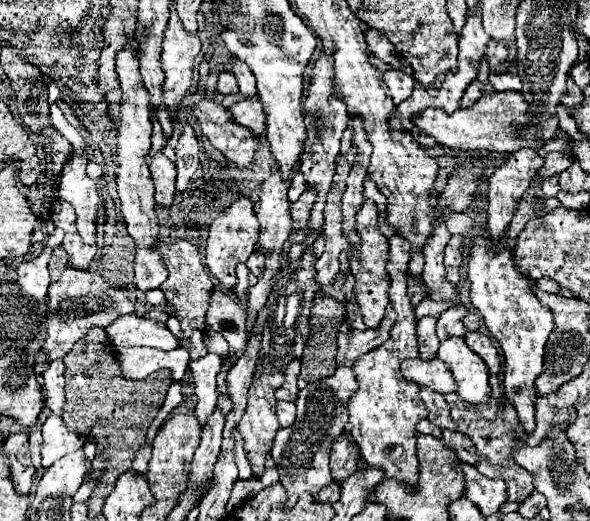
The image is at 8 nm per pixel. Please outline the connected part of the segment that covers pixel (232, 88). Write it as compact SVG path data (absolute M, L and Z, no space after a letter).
M230 71L220 73L218 77L218 93L222 95L238 95L238 83Z

